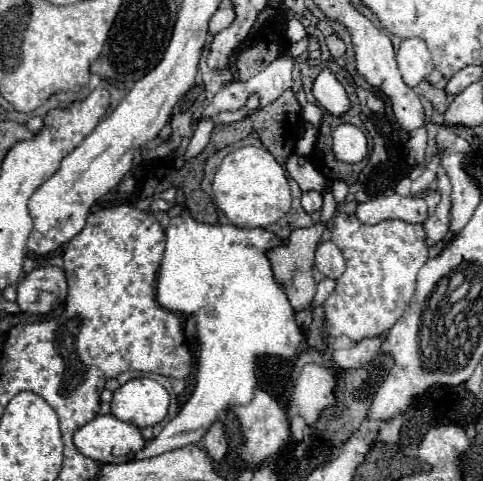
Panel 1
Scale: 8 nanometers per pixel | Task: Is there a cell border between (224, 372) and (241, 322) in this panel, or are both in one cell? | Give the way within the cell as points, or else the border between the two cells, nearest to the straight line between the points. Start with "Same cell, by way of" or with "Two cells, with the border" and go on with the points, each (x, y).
Same cell, by way of (235, 347)

